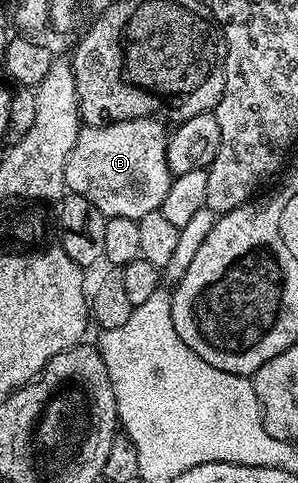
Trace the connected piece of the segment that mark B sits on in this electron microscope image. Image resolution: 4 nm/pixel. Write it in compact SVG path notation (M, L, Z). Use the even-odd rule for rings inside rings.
M155 116L123 118L121 122L105 122L102 126L81 125L78 140L74 140L70 156L66 156L65 187L71 193L90 200L90 204L94 204L94 208L98 208L107 219L126 216L138 220L146 216L146 212L160 209L174 177L166 164L169 133L169 127Z

